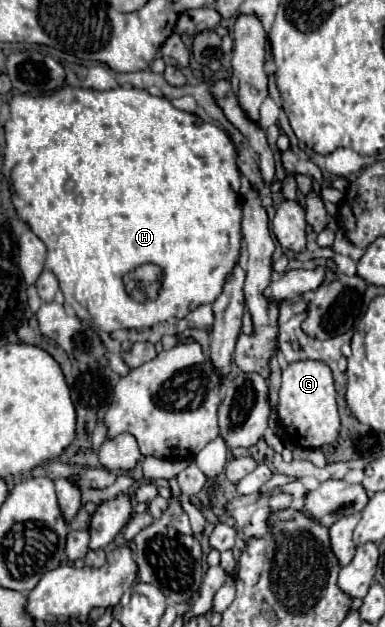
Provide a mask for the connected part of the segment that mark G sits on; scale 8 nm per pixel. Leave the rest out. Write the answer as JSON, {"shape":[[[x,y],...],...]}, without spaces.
{"shape":[[[316,360],[292,362],[288,364],[286,370],[282,370],[278,420],[280,428],[288,434],[288,438],[302,448],[322,448],[338,438],[340,418],[336,408],[336,390],[332,372],[324,362]]]}

